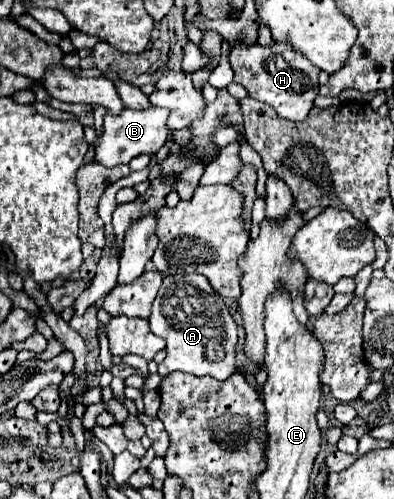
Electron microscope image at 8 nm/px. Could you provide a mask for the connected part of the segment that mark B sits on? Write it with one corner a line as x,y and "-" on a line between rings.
154,106
148,110
126,108
120,116
106,114
104,116
104,134
94,142
96,164
112,168
118,164
128,164
138,154
156,154
164,146
164,142
170,134
170,130
166,126
166,118
168,118
166,108
154,108

